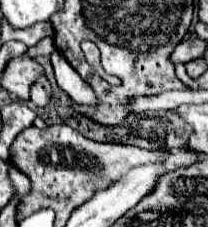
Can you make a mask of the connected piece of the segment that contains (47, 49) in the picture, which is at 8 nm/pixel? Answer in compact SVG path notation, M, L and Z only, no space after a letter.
M47 37L47 39L39 41L39 45L31 47L31 49L27 51L27 55L37 57L37 53L53 53L53 51L55 51L55 41L53 41L53 37Z

